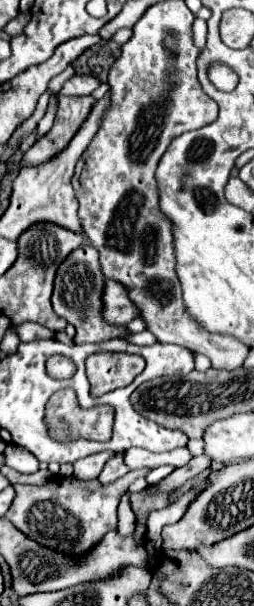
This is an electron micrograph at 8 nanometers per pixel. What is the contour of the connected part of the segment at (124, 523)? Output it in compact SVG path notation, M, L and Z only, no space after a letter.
M125 493L123 499L121 499L121 505L119 505L119 531L123 535L129 535L135 527L135 515L131 511L131 503L129 503L129 495Z

